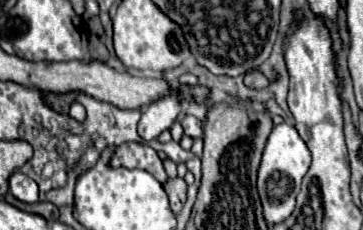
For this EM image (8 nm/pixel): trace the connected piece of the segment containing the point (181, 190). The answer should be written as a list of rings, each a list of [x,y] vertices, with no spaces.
[[[173,178],[167,182],[165,190],[169,192],[169,200],[171,200],[171,208],[173,212],[181,212],[179,208],[185,204],[185,192],[187,192],[187,184],[183,178]]]

